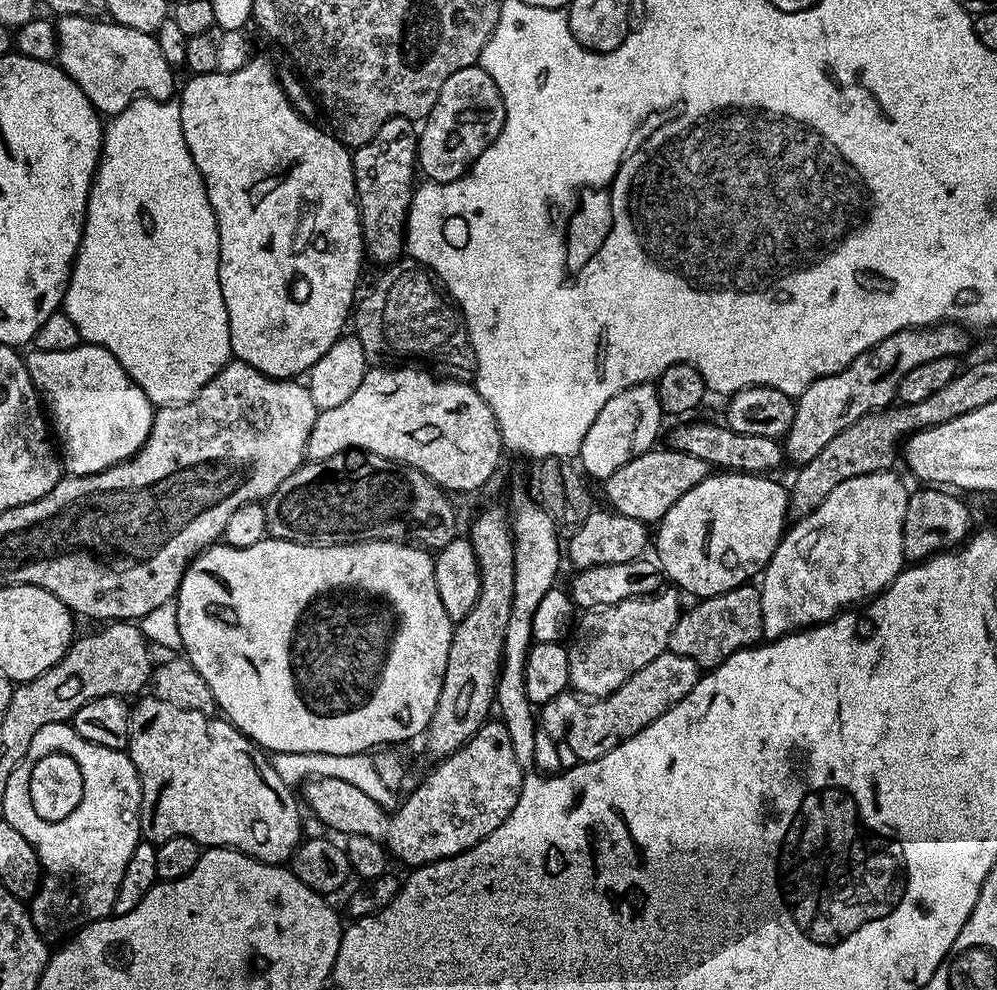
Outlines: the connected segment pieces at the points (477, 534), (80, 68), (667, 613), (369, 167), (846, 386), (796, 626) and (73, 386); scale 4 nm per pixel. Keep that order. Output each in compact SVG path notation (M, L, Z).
M492 504L484 508L472 520L472 529L466 533L466 539L472 544L472 550L476 555L476 565L480 571L480 589L478 598L466 614L452 630L452 641L446 658L446 670L442 690L438 694L438 706L434 710L431 722L428 723L426 739L428 748L436 755L436 758L449 756L458 751L468 739L475 734L489 719L493 711L496 698L496 680L500 674L501 652L503 650L503 635L506 634L506 624L509 621L514 597L514 548L512 544L512 526L509 520L510 512L507 507L499 508Z
M60 16L55 26L59 67L105 117L117 116L141 96L152 100L173 99L177 91L176 80L172 77L174 68L166 62L153 33L130 30L130 26L122 26L108 18Z
M668 586L651 596L626 598L626 602L587 609L575 621L567 645L569 685L584 698L608 696L618 690L630 674L642 670L646 662L654 662L658 654L668 651L670 630L674 630L674 622L678 622L682 611L680 599L681 593Z
M399 116L382 122L382 130L370 138L361 148L352 152L354 182L356 183L356 204L360 208L360 224L364 228L364 251L367 259L377 260L380 266L387 266L399 259L406 248L406 225L408 208L412 205L412 168L418 164L418 128L413 121Z
M955 322L934 324L926 328L904 328L898 334L892 334L882 342L878 342L868 352L858 354L850 366L846 366L838 374L830 374L818 378L796 400L794 422L782 443L787 459L799 466L810 462L834 434L846 430L863 416L871 412L881 411L893 403L898 397L898 386L914 366L923 366L926 362L934 362L934 358L947 356L963 357L963 352L971 346L969 329Z
M892 470L871 472L850 478L842 482L842 486L834 486L834 490L830 490L830 498L826 498L822 506L815 508L808 516L799 517L796 525L793 523L785 531L758 584L764 635L768 640L789 636L801 628L813 628L815 624L825 624L841 612L879 596L905 567L902 534L910 492L904 489L903 482L894 473Z
M83 342L74 350L29 352L30 354L27 353L26 356L28 373L40 394L43 407L50 413L55 439L62 445L63 467L71 475L98 474L110 466L130 459L140 451L152 429L154 406L146 398L146 394L142 394L140 387L126 374L126 370L122 370L114 354L110 354L105 348L99 348L96 344Z

